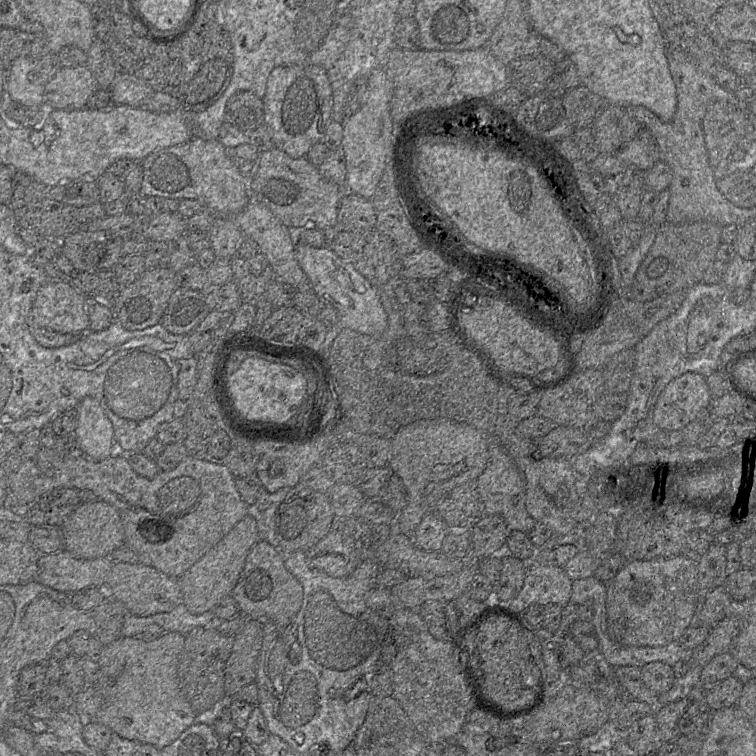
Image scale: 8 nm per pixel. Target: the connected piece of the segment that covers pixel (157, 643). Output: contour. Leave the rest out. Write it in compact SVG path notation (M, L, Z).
M165 632L153 641L121 636L104 645L97 661L99 678L96 685L103 703L93 721L107 726L120 737L140 744L151 744L161 750L173 743L181 733L195 723L196 712L183 696L178 679L178 661L185 644L185 635Z

